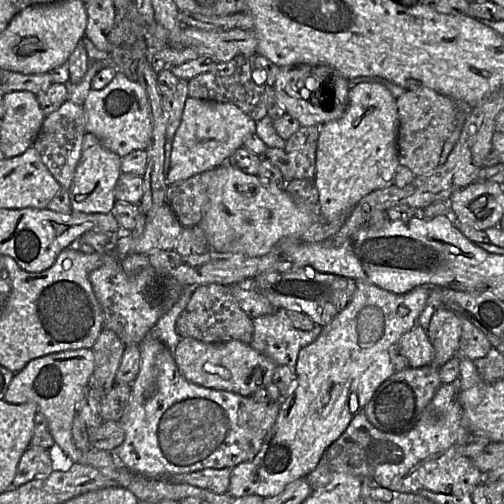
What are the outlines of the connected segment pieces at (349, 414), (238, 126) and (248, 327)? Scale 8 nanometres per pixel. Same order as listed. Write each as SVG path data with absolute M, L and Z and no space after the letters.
M365 281L357 282L357 289L345 309L324 326L314 342L300 351L292 391L283 397L278 418L257 455L231 469L228 494L236 497L273 497L291 482L314 470L326 449L343 434L355 415L364 410L379 386L395 372L388 350L417 325L431 291L430 286L418 286L409 292L397 294Z
M188 97L180 126L172 140L167 185L227 164L231 155L244 147L246 138L255 133L256 122L234 104Z
M210 283L192 289L189 301L176 321L180 338L191 337L202 342L226 342L238 340L249 344L253 337L253 319L239 306L230 286Z

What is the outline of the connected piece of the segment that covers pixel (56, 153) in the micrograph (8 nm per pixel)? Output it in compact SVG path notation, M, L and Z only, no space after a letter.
M66 100L57 111L44 118L32 146L61 188L68 191L71 190L74 173L81 157L85 134L84 107Z

